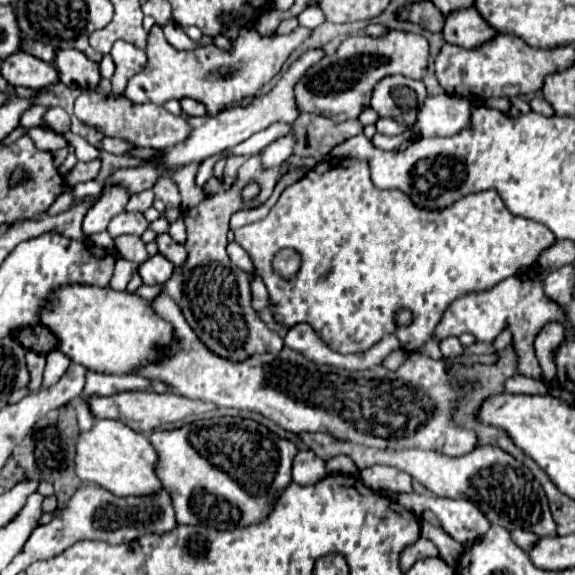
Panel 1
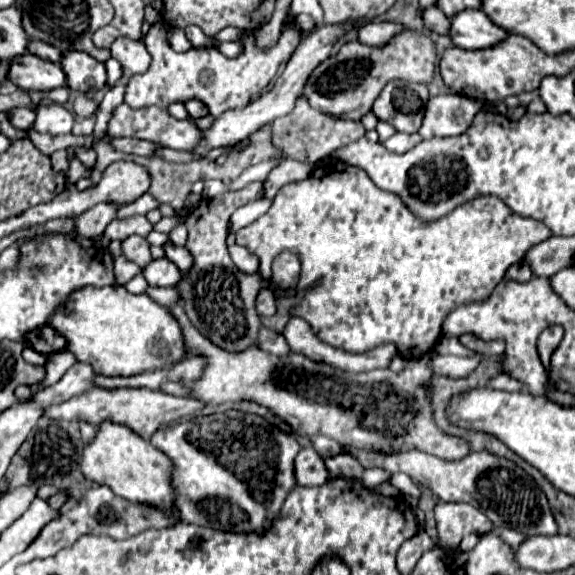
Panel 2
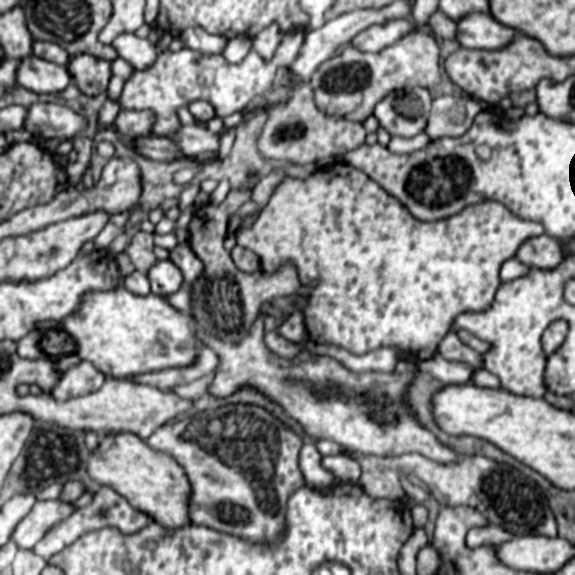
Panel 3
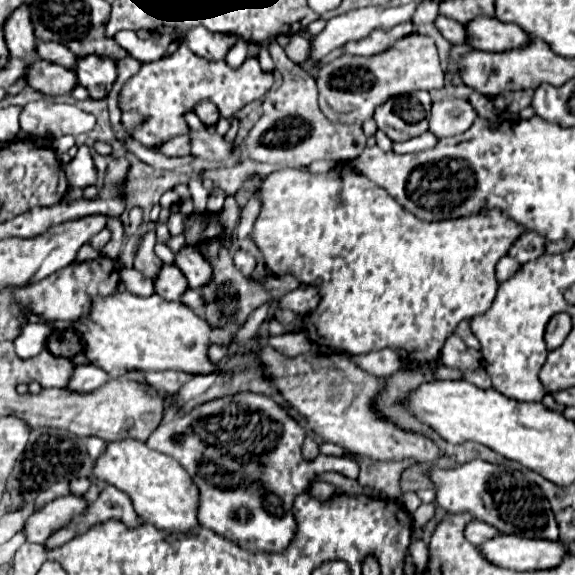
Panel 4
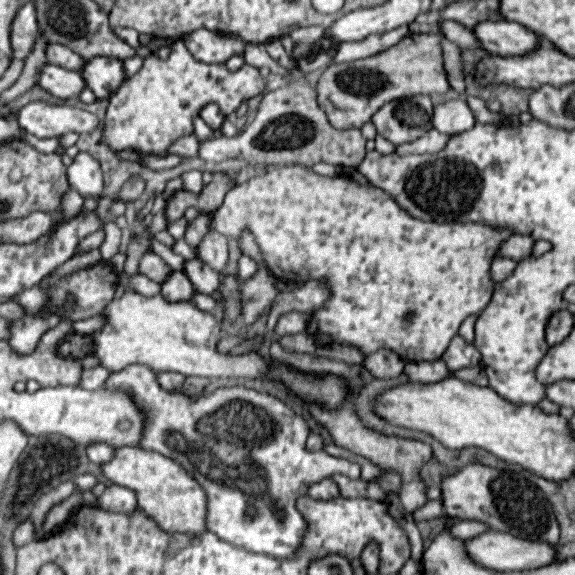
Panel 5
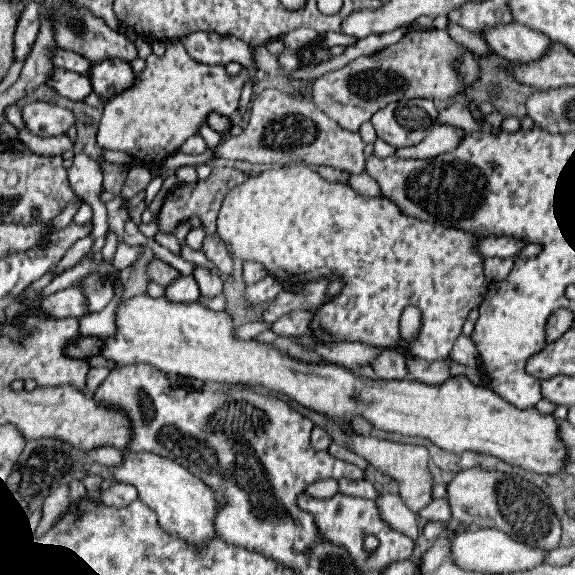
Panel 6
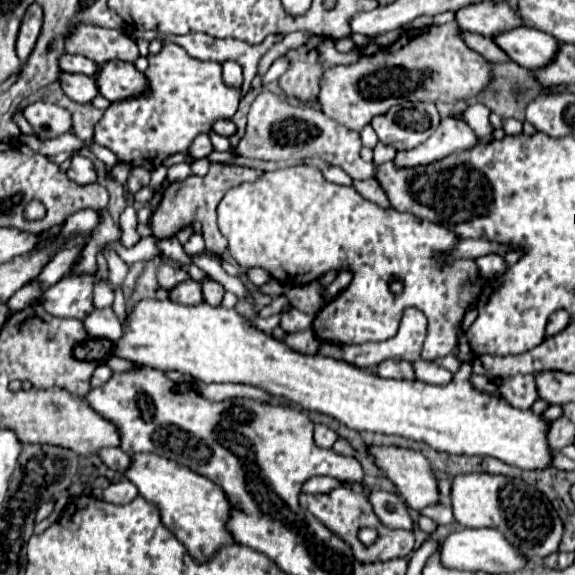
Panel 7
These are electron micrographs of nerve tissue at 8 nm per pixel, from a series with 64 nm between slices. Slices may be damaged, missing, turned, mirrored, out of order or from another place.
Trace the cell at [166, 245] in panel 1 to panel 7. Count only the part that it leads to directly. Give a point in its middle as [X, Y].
[213, 292]

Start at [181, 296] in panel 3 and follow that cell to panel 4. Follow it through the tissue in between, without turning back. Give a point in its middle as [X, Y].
[194, 300]

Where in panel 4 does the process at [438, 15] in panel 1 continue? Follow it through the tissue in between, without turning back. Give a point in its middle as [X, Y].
[452, 31]

